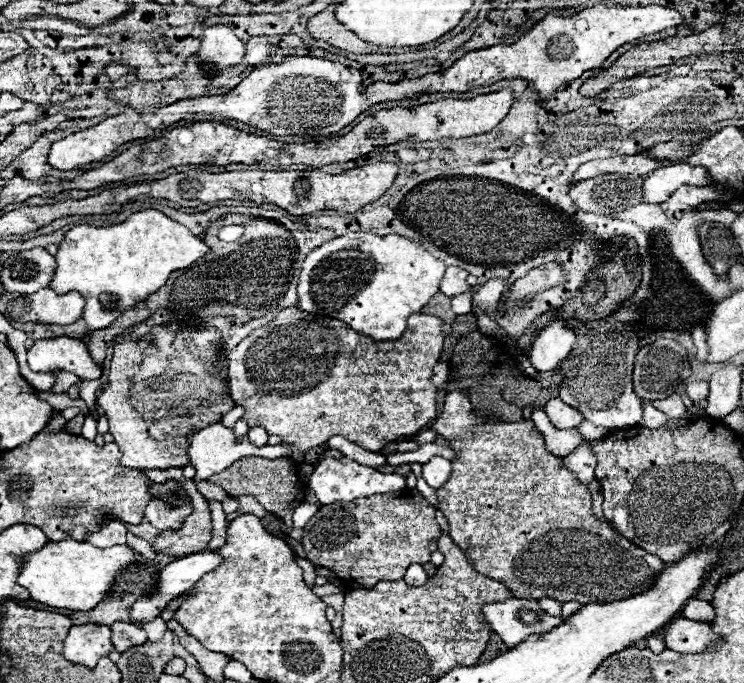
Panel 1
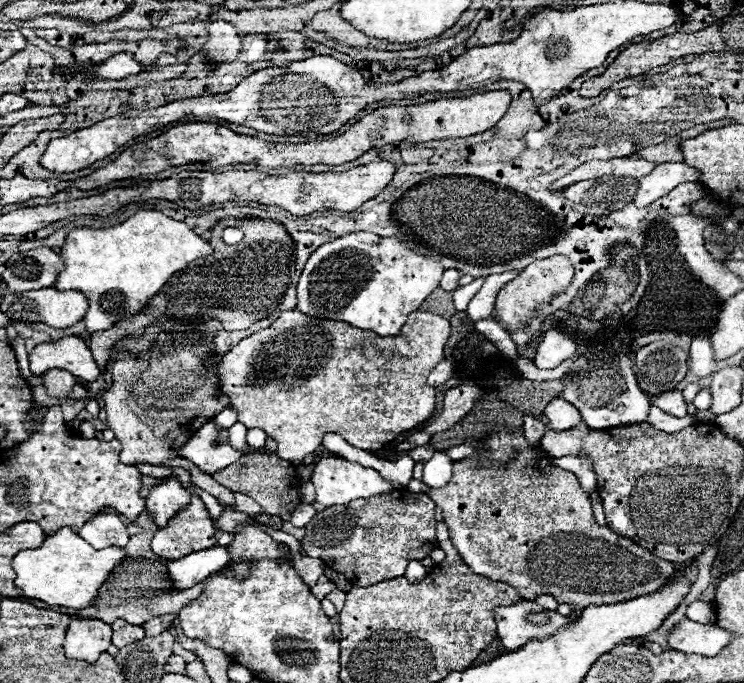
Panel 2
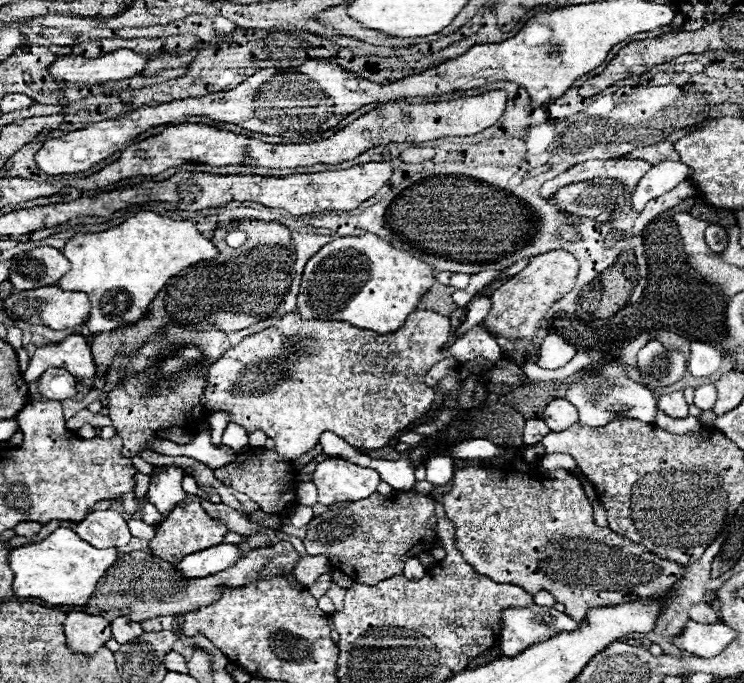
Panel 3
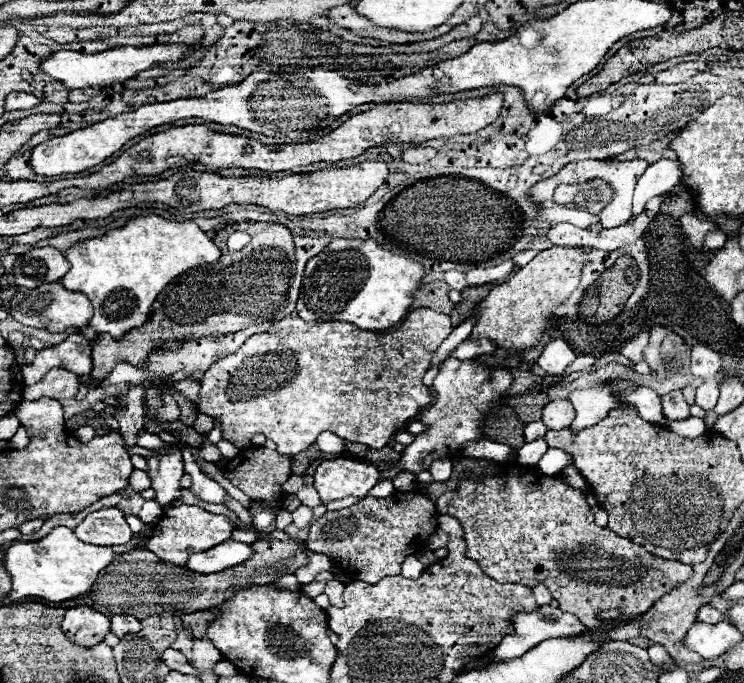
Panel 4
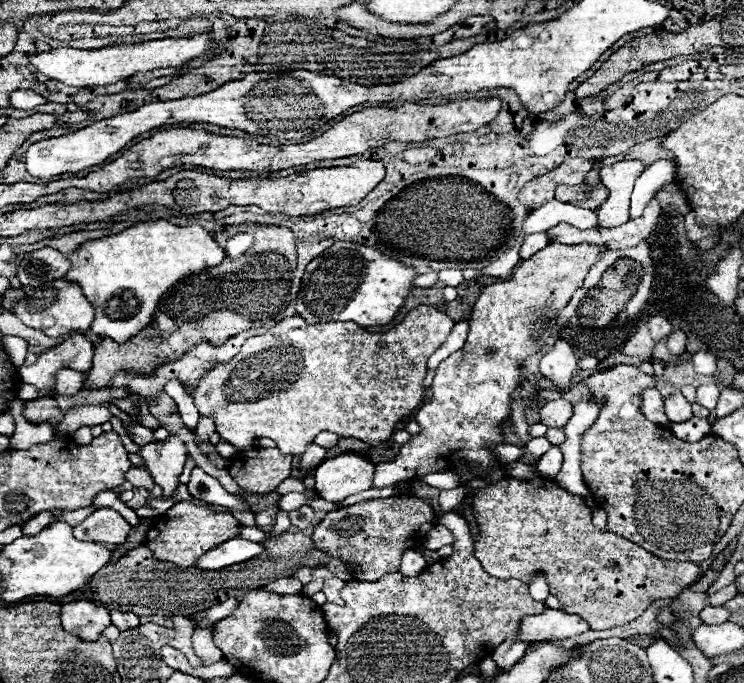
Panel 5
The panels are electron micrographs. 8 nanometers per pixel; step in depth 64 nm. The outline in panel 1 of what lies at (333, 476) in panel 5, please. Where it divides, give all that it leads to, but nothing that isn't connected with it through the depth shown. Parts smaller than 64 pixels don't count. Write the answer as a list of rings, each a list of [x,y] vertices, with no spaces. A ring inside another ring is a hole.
[[[324,458],[316,464],[316,470],[312,472],[308,486],[314,490],[318,502],[322,506],[326,506],[326,504],[334,504],[334,502],[352,502],[356,498],[368,498],[374,494],[398,492],[406,486],[406,480],[398,474],[382,474],[374,468],[362,466],[348,458]]]

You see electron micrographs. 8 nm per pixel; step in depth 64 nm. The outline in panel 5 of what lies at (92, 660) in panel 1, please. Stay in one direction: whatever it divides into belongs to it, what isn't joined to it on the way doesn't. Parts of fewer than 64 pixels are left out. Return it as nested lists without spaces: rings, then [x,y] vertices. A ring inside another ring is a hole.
[[[74,600],[62,604],[62,626],[80,636],[82,640],[96,640],[110,624],[110,612],[104,606],[96,606],[92,600]]]

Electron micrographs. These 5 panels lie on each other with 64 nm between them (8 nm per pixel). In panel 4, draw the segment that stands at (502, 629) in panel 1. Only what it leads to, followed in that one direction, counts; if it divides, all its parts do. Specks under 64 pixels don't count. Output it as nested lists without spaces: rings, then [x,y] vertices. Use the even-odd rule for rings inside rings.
[[[540,606],[536,612],[520,612],[512,616],[514,632],[508,634],[494,650],[496,662],[506,662],[520,658],[532,646],[548,640],[548,638],[564,638],[578,636],[588,628],[578,622],[574,614],[566,614],[560,608]]]

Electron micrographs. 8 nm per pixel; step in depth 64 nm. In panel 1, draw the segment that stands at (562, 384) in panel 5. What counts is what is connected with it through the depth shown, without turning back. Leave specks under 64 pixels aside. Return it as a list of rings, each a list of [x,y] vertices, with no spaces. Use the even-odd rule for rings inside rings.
[[[552,322],[536,336],[528,358],[532,366],[540,372],[554,370],[562,360],[566,360],[566,356],[572,354],[574,344],[574,330],[566,328],[562,322]]]

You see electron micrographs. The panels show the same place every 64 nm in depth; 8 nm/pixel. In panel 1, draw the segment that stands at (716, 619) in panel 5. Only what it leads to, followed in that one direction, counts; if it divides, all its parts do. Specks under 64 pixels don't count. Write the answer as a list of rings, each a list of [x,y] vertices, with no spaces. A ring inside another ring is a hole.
[[[690,600],[684,606],[684,618],[694,620],[694,622],[712,622],[714,620],[714,608],[710,606],[710,602]]]

